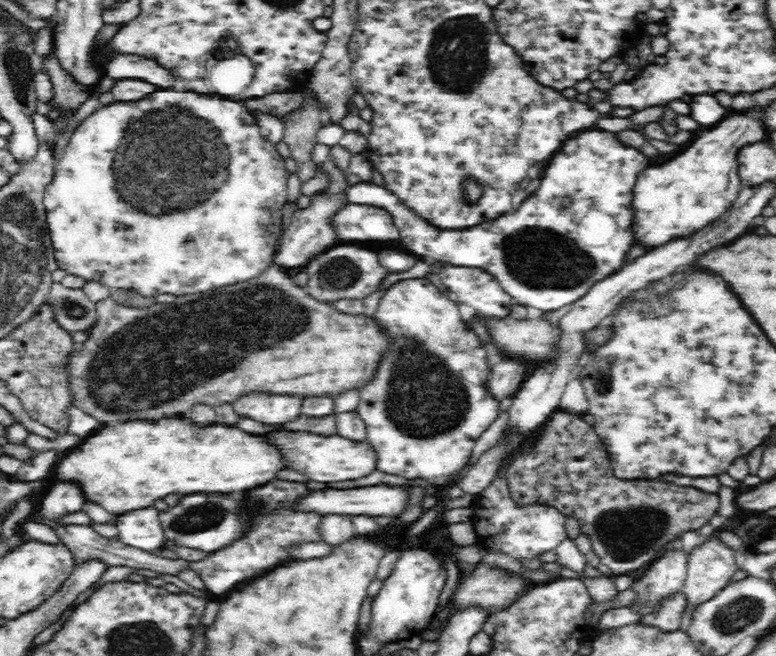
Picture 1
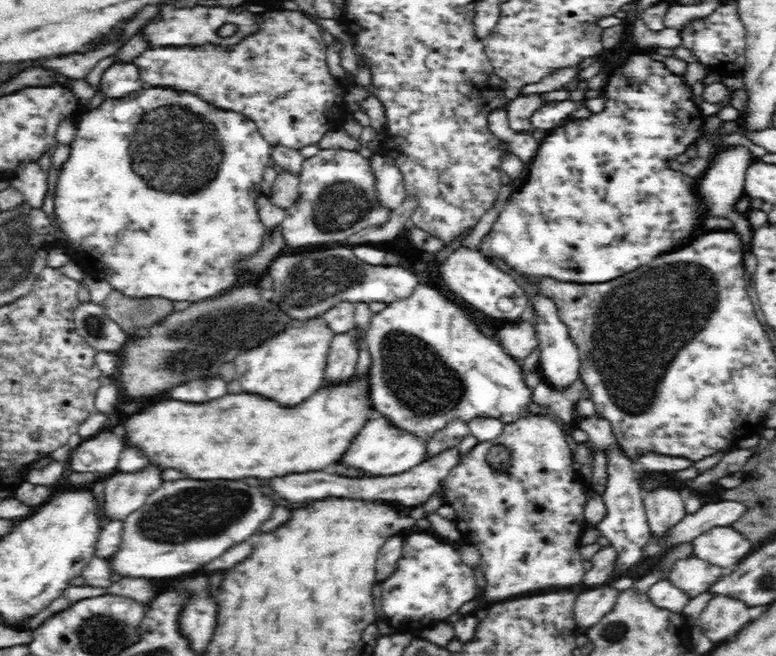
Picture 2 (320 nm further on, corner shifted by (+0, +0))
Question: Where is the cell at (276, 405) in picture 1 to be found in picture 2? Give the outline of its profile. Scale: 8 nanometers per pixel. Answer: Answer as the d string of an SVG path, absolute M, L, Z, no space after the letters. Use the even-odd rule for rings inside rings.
M319 317L305 320L300 328L288 328L276 338L268 340L270 344L262 344L262 348L254 348L254 352L242 352L238 356L238 362L234 362L236 380L242 384L242 390L248 394L256 394L262 398L268 398L272 402L278 402L284 408L294 408L302 404L306 398L310 398L314 392L318 392L323 386L324 369L327 363L328 347L334 336L325 321Z

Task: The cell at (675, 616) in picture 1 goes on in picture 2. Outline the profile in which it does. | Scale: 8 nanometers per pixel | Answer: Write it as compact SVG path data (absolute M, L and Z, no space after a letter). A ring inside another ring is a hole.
M694 555L678 560L666 574L667 579L687 598L696 598L722 577L722 568L712 566Z

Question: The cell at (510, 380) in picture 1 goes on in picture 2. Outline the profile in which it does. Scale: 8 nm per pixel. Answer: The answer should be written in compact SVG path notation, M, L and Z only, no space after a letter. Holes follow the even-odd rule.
M518 319L514 326L502 328L493 337L497 339L500 346L518 363L521 360L526 360L536 350L536 346L538 346L533 321Z

